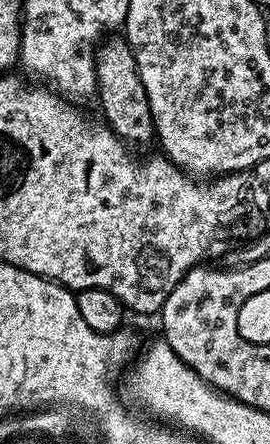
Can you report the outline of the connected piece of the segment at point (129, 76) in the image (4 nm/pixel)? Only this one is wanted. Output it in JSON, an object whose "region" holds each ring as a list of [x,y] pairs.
{"region":[[[106,37],[97,48],[97,88],[104,119],[118,138],[130,147],[154,145],[151,104],[147,100],[147,88],[143,88],[133,50],[124,37],[112,37]]]}

